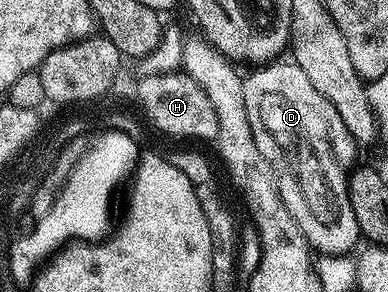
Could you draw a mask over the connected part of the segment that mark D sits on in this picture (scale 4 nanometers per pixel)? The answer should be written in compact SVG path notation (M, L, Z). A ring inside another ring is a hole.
M270 62L258 67L243 79L243 106L247 106L247 122L251 122L255 146L259 146L259 154L263 154L263 158L267 158L273 167L279 194L291 218L295 218L299 230L303 230L310 249L329 256L352 253L361 231L359 222L355 222L355 210L351 210L349 174L359 146L351 138L347 126L343 126L343 118L339 118L335 106L331 106L331 102L327 102L315 86L311 86L311 78L303 74L300 66L295 62L281 63Z

